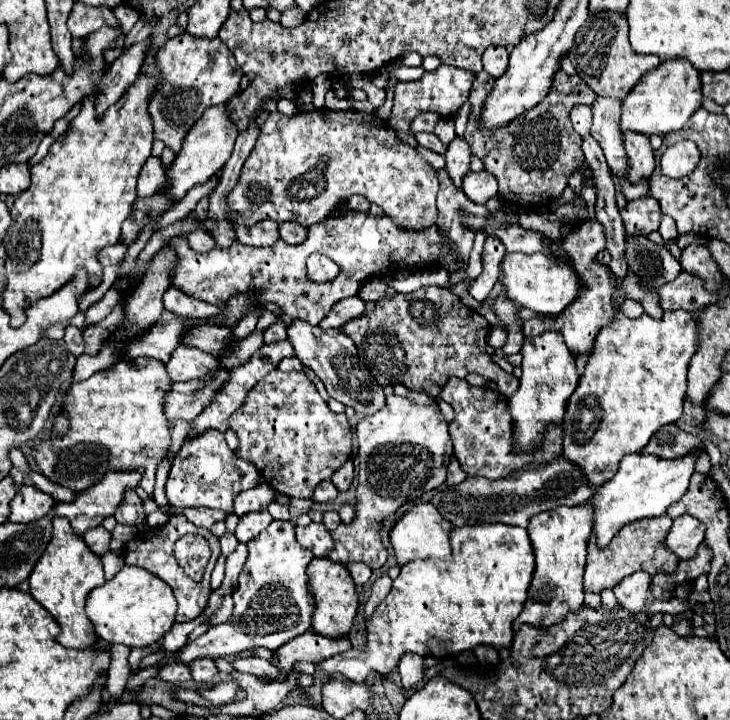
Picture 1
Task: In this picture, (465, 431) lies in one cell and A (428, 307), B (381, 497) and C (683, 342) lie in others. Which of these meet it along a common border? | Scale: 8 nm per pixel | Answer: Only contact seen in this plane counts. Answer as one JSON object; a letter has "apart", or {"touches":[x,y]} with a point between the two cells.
{"A":{"touches":[447,381]},"B":{"touches":[451,439]},"C":{"touches":[562,438]}}

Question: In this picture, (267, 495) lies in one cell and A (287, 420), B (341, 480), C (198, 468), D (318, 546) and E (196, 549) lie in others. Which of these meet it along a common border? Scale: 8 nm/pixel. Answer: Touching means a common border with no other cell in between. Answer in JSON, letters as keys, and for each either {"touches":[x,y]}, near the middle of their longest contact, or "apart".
{"A":{"touches":[269,486]},"B":"apart","C":{"touches":[241,491]},"D":"apart","E":"apart"}

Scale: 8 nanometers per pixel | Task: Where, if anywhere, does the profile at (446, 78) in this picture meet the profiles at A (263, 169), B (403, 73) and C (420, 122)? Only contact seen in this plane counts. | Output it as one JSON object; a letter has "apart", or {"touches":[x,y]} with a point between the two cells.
{"A":{"touches":[390,126]},"B":{"touches":[412,79]},"C":{"touches":[422,112]}}

